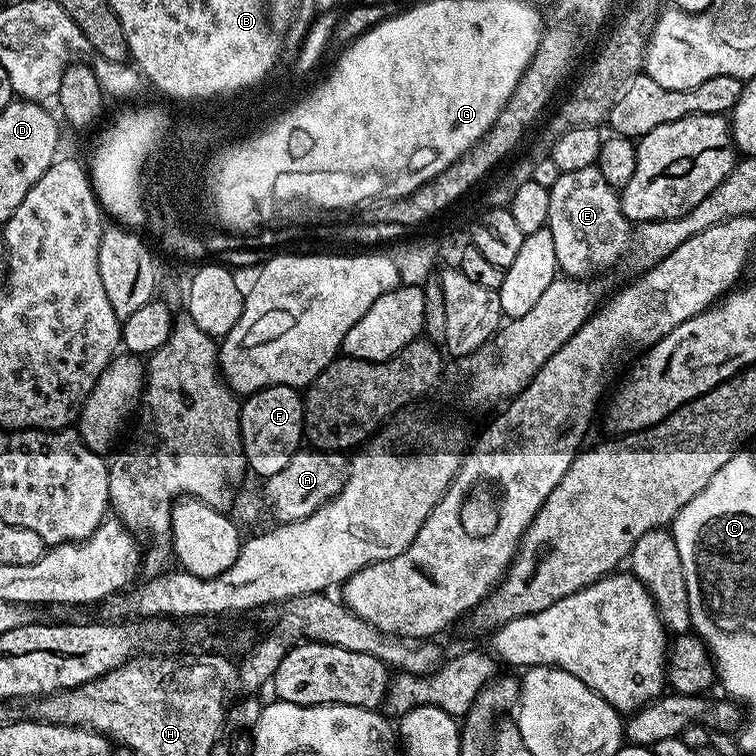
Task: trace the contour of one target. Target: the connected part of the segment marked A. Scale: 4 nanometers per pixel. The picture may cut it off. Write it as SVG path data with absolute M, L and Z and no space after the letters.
M304 446L294 454L294 458L290 458L290 462L286 462L286 466L282 466L282 470L278 470L278 474L270 474L266 477L263 481L265 496L263 499L266 504L266 499L268 499L268 504L272 507L273 521L281 524L298 522L302 518L310 518L310 514L314 514L314 510L318 510L326 502L330 502L330 498L337 496L344 485L345 475L346 456L344 452L325 452L322 448Z

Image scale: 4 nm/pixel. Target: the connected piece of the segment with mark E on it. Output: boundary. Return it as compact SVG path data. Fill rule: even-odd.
M595 166L561 172L558 182L548 189L550 218L547 228L554 234L556 266L563 275L592 278L603 268L612 268L620 255L629 251L634 240L633 221L626 218L620 205L620 192L602 178Z

